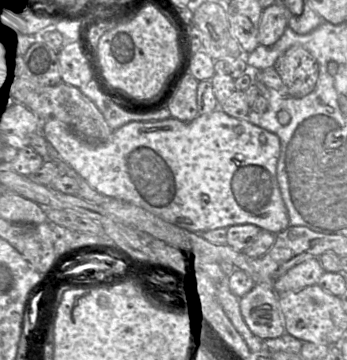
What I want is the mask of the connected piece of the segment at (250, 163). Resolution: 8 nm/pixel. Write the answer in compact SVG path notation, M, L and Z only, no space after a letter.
M219 107L191 122L172 117L132 122L113 130L103 144L89 144L81 140L58 119L42 119L41 133L61 159L94 190L146 209L181 228L203 232L237 224L254 224L277 234L290 225L277 181L278 136L245 120L233 118Z

